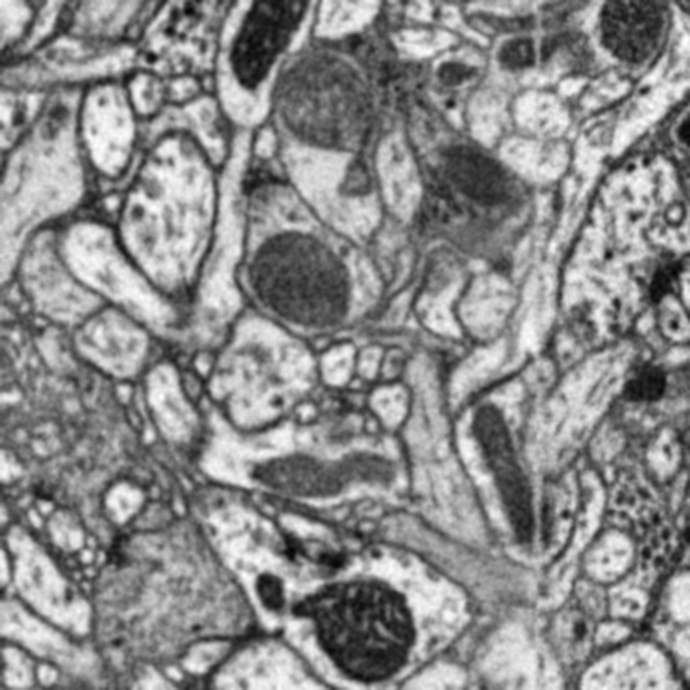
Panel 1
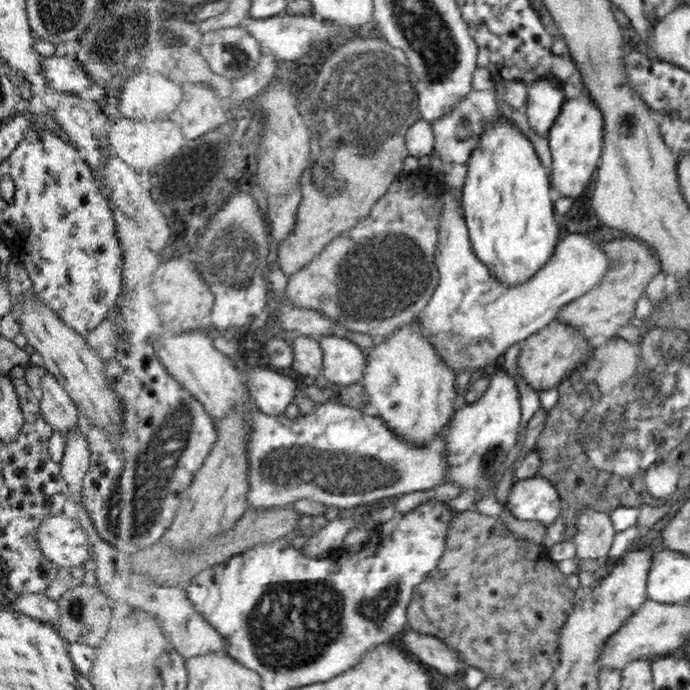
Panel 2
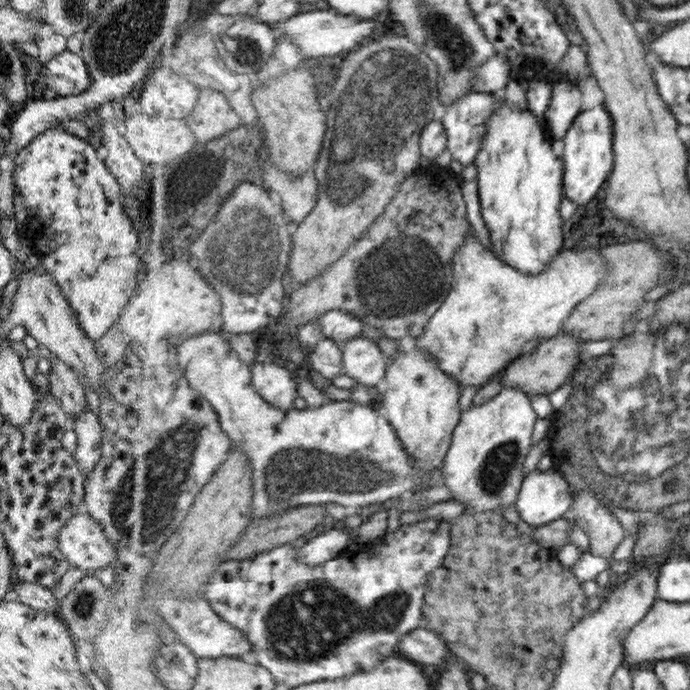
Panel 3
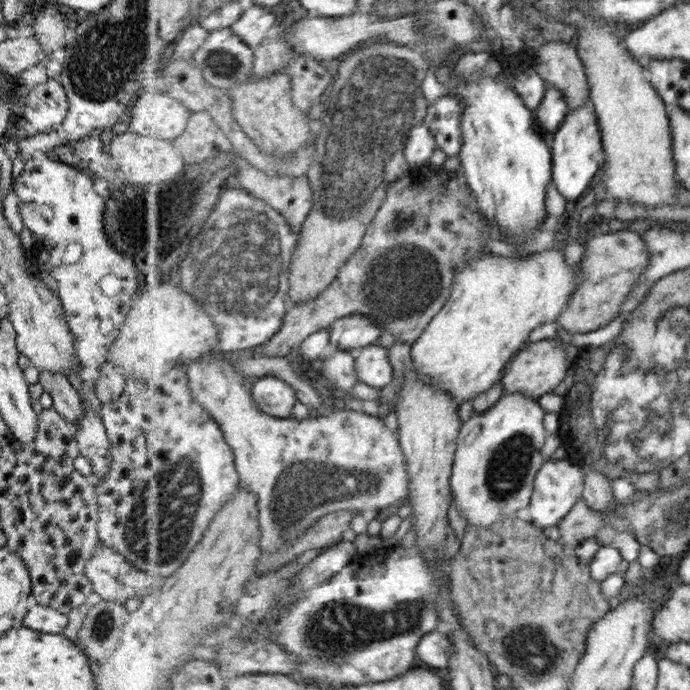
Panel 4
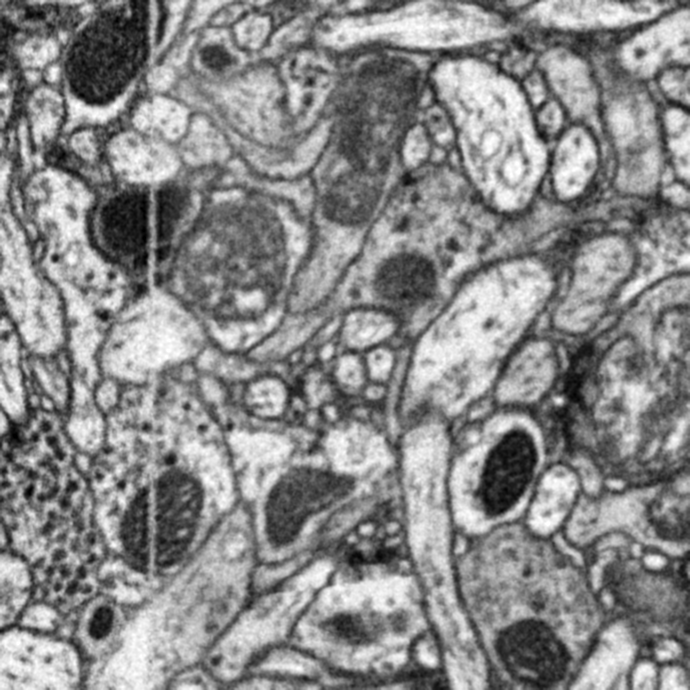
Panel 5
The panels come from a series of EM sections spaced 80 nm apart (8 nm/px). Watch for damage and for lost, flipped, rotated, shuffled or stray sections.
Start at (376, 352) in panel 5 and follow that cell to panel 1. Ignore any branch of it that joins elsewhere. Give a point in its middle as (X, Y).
(335, 367)

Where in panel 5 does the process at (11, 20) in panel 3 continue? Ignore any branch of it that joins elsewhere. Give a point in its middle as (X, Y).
(38, 51)

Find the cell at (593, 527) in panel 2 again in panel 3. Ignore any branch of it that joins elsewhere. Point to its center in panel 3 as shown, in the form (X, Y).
(606, 532)

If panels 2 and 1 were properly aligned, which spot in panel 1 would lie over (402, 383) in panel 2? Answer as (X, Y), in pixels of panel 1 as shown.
(269, 385)

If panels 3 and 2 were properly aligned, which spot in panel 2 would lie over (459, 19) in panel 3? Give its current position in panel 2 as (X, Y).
(442, 19)

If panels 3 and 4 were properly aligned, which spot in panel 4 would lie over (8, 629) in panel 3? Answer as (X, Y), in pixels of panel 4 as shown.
(31, 658)

